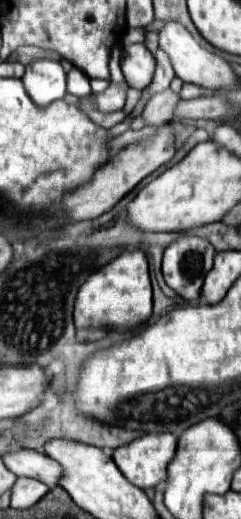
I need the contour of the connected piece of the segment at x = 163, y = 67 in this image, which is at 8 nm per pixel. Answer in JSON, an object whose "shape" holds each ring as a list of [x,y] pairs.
{"shape":[[[158,48],[154,58],[156,58],[156,72],[154,72],[154,78],[152,78],[152,84],[150,84],[150,94],[166,90],[170,86],[172,78],[174,78],[174,70],[172,70],[172,64],[170,64],[166,52]]]}

